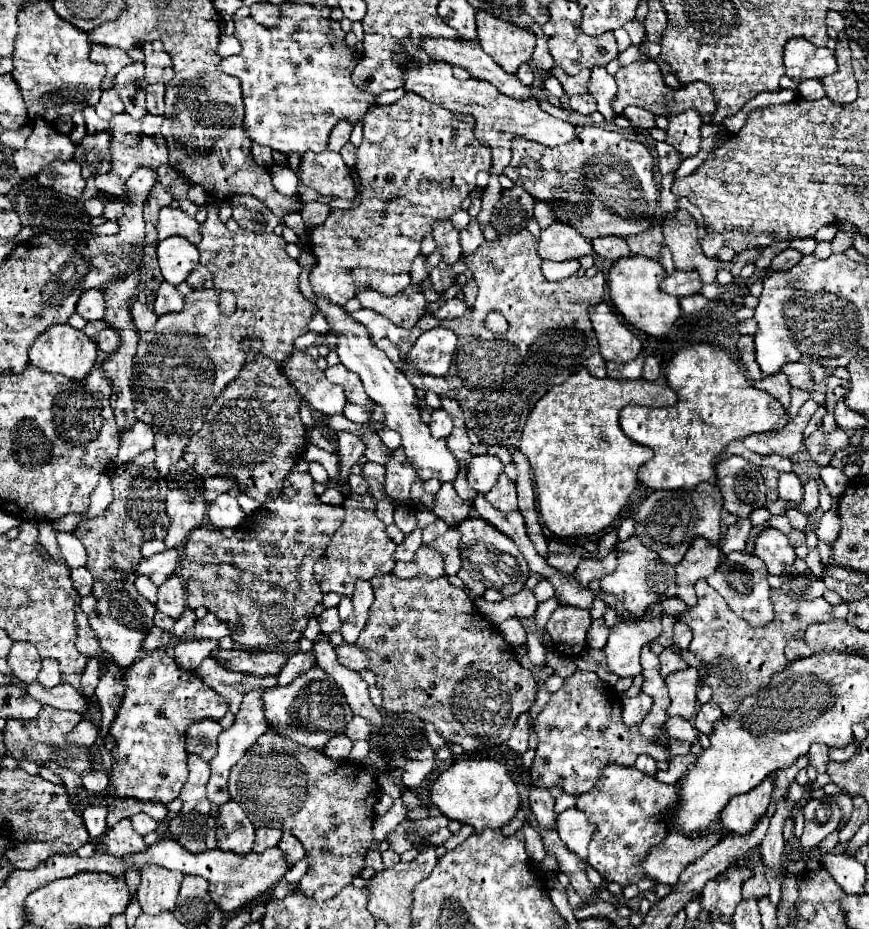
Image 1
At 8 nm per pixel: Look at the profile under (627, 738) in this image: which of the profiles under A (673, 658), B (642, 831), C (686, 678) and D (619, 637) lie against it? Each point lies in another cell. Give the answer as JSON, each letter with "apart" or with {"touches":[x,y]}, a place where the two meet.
{"A":{"touches":[659,667]},"B":{"touches":[602,775]},"C":{"touches":[669,697]},"D":{"touches":[639,658]}}

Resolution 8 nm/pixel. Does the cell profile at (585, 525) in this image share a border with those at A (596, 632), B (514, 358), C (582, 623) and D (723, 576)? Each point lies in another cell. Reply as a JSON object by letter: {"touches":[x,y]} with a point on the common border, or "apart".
{"A":"apart","B":{"touches":[548,390]},"C":"apart","D":"apart"}

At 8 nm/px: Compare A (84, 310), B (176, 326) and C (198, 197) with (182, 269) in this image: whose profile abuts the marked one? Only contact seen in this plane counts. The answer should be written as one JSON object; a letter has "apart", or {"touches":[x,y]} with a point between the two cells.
{"A":"apart","B":{"touches":[198,253]},"C":"apart"}

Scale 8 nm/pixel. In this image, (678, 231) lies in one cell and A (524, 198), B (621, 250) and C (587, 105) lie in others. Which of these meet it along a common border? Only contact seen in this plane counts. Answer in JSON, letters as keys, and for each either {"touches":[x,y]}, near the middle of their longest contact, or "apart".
{"A":"apart","B":"apart","C":"apart"}

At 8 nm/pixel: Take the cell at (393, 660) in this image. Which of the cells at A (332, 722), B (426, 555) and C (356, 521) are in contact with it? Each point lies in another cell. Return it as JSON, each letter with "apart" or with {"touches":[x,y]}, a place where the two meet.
{"A":"apart","B":{"touches":[427,576]},"C":{"touches":[380,574]}}

